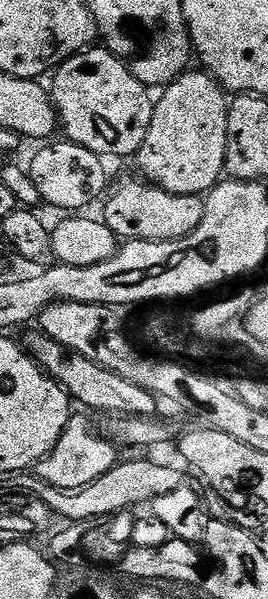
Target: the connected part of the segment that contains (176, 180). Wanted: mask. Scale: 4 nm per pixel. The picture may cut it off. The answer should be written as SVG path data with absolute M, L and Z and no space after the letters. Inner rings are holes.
M205 71L184 72L160 92L154 102L153 118L142 147L135 154L138 169L152 186L165 188L169 193L181 196L202 196L211 191L226 172L225 153L228 147L228 96L223 88Z

